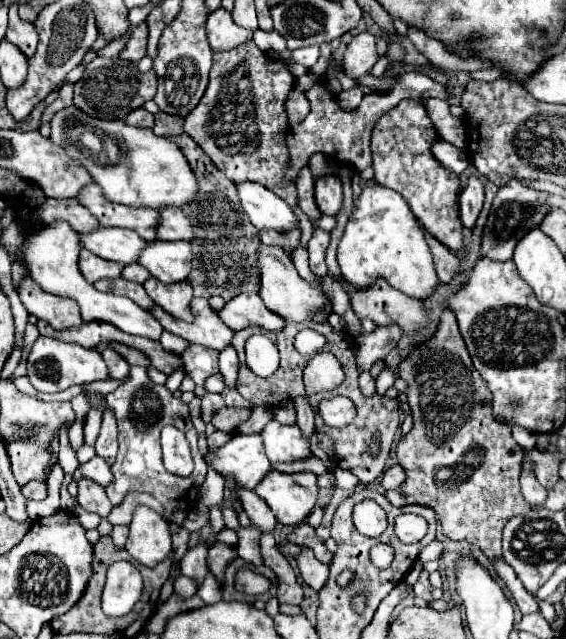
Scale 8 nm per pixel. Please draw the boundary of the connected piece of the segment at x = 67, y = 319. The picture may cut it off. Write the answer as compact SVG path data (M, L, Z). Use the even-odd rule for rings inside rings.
M29 277L19 281L19 297L31 315L47 321L53 329L67 329L83 323L75 299L45 293Z

